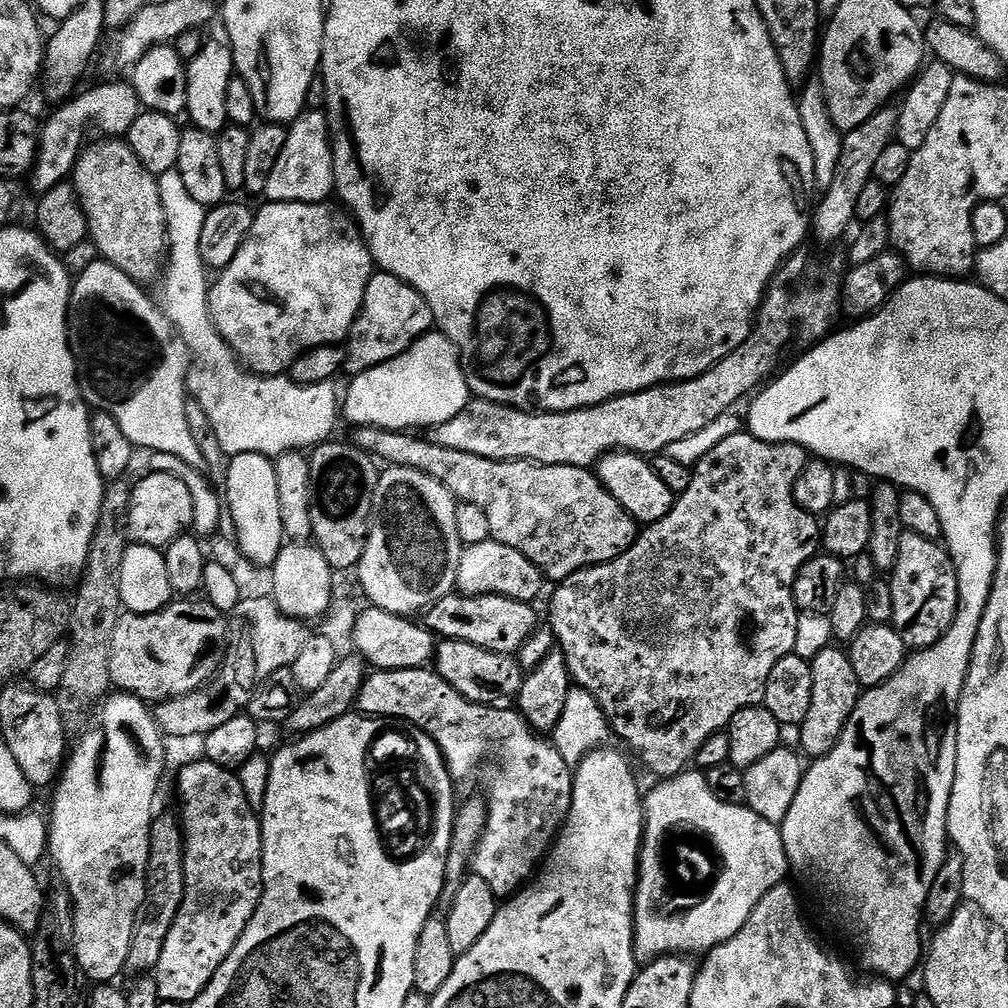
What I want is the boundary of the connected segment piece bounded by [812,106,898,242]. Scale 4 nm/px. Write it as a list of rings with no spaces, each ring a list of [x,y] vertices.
[[[885,106],[862,126],[844,136],[842,158],[838,162],[838,170],[834,174],[834,182],[821,195],[820,204],[815,205],[812,214],[812,234],[822,242],[836,242],[848,230],[850,224],[856,220],[859,195],[862,194],[866,182],[874,178],[874,166],[882,155],[882,150],[893,143],[896,134],[896,121],[898,112],[895,107]]]

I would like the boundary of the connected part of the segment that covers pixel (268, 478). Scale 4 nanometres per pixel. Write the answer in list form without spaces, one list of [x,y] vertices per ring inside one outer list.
[[[240,454],[229,459],[224,498],[234,522],[234,538],[241,555],[262,567],[274,564],[284,545],[284,527],[279,513],[275,463],[264,455]]]

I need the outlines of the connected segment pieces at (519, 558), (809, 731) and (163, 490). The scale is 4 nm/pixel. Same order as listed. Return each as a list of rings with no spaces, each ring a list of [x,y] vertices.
[[[494,539],[467,545],[458,562],[456,587],[466,596],[505,596],[511,600],[536,602],[544,584],[545,577],[526,554]]]
[[[830,646],[826,650],[822,650],[810,662],[812,673],[814,674],[814,702],[810,702],[810,714],[806,714],[804,723],[799,725],[800,744],[804,747],[803,755],[808,758],[819,758],[825,756],[832,747],[840,741],[842,730],[848,724],[850,714],[855,710],[856,704],[862,695],[862,689],[858,678],[854,674],[854,666],[852,665],[851,655],[847,651],[844,652],[840,646]]]
[[[149,471],[140,481],[132,484],[132,497],[128,507],[128,533],[129,541],[145,544],[163,550],[178,536],[185,535],[192,528],[194,518],[194,498],[190,498],[190,490],[186,482],[182,482],[180,475],[174,472]]]

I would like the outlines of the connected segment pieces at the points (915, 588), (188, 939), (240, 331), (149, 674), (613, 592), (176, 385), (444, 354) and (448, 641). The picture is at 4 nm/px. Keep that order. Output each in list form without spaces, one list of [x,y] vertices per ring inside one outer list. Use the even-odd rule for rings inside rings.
[[[905,532],[900,543],[898,562],[890,574],[890,583],[894,598],[892,622],[909,649],[934,646],[934,642],[951,630],[959,608],[960,594],[956,566],[943,543]]]
[[[199,758],[193,764],[188,764],[180,772],[180,804],[179,815],[182,817],[182,827],[184,830],[184,877],[186,886],[184,887],[184,897],[170,926],[170,934],[166,934],[166,944],[162,946],[162,958],[158,958],[154,975],[156,985],[160,991],[161,1000],[176,1000],[181,1006],[187,1005],[196,999],[203,992],[214,973],[222,966],[224,959],[234,950],[238,938],[246,930],[250,918],[256,913],[256,907],[260,901],[260,895],[264,893],[264,847],[262,846],[262,834],[260,833],[260,818],[257,809],[252,807],[246,796],[246,790],[242,788],[239,775],[233,769],[223,768],[222,765],[214,763],[207,758]]]
[[[277,200],[264,202],[260,209],[258,207],[255,209],[252,228],[248,232],[248,237],[242,242],[238,254],[234,254],[234,258],[225,268],[219,269],[217,276],[220,277],[217,280],[215,277],[211,281],[208,289],[208,309],[212,315],[214,326],[218,330],[218,334],[222,334],[222,338],[231,346],[241,365],[255,375],[284,376],[291,369],[292,363],[303,352],[309,352],[312,348],[321,348],[327,344],[336,346],[347,341],[348,334],[354,326],[356,315],[359,314],[360,308],[364,304],[366,286],[374,275],[374,261],[372,252],[360,232],[359,224],[343,207],[333,204],[332,202],[303,204],[302,202],[278,202]]]
[[[180,598],[168,603],[157,612],[128,612],[121,615],[114,626],[114,634],[110,638],[110,656],[108,658],[108,679],[116,684],[121,693],[139,696],[145,702],[170,700],[174,696],[184,696],[187,692],[197,691],[200,676],[196,667],[200,659],[211,650],[215,644],[220,644],[230,636],[230,620],[225,613],[219,612],[213,604],[204,598]]]
[[[747,430],[735,432],[730,438],[718,442],[718,446],[714,446],[714,450],[710,450],[710,454],[706,454],[694,465],[690,486],[686,491],[677,495],[676,502],[672,505],[670,514],[666,514],[666,518],[662,518],[658,522],[647,525],[647,527],[637,535],[636,541],[631,544],[625,552],[618,557],[618,559],[612,560],[608,564],[595,564],[594,567],[586,568],[582,572],[575,572],[573,576],[568,576],[565,580],[561,580],[555,585],[556,593],[553,594],[552,605],[548,608],[549,621],[547,620],[547,623],[552,629],[552,635],[555,643],[558,645],[559,651],[563,652],[564,657],[566,658],[573,681],[575,681],[579,687],[586,688],[588,693],[600,703],[600,708],[604,711],[604,717],[608,720],[609,729],[611,729],[615,735],[617,732],[622,739],[628,740],[629,746],[640,755],[641,762],[644,763],[654,775],[656,775],[656,778],[671,778],[680,775],[681,772],[685,771],[685,769],[695,761],[696,755],[702,750],[705,742],[707,742],[709,738],[717,735],[721,730],[727,729],[728,723],[732,721],[734,714],[738,714],[738,710],[757,707],[757,705],[763,701],[766,682],[770,678],[770,670],[774,670],[774,666],[778,666],[778,662],[782,658],[791,656],[796,651],[798,626],[802,615],[800,609],[796,607],[796,598],[794,594],[796,579],[802,568],[818,555],[818,549],[822,544],[821,521],[817,519],[813,513],[806,511],[802,506],[798,506],[798,502],[796,501],[796,483],[802,474],[802,470],[808,464],[809,459],[810,453],[808,449],[803,448],[801,445],[775,444],[774,442],[760,440]]]
[[[103,258],[96,259],[92,265],[86,267],[83,273],[75,277],[72,286],[72,299],[68,301],[68,344],[72,348],[72,357],[76,360],[80,391],[83,392],[85,401],[93,409],[109,412],[116,419],[118,426],[122,426],[122,431],[126,433],[126,438],[130,438],[130,442],[137,449],[148,448],[149,453],[169,452],[176,455],[187,467],[197,470],[207,469],[208,460],[204,457],[204,452],[200,449],[195,434],[192,433],[191,422],[188,421],[188,404],[190,408],[190,400],[186,395],[190,367],[188,345],[184,343],[180,333],[172,327],[172,323],[164,315],[164,309],[160,307],[159,303],[153,297],[151,300],[140,288],[143,287],[137,281],[132,280],[122,269],[115,268],[114,265]]]
[[[433,330],[425,336],[419,336],[414,343],[393,360],[382,362],[365,372],[355,373],[348,384],[348,393],[342,396],[342,416],[349,420],[349,425],[365,428],[385,428],[395,432],[409,430],[431,430],[440,424],[450,422],[450,418],[458,418],[470,399],[468,379],[460,364],[460,355],[456,347],[446,338],[443,332]]]
[[[451,638],[441,639],[437,643],[434,653],[434,670],[442,679],[450,682],[450,686],[454,686],[454,690],[458,690],[467,700],[471,700],[474,704],[489,706],[508,702],[511,696],[512,699],[519,697],[525,678],[525,673],[515,655],[498,654],[482,646],[474,646],[470,642]]]

